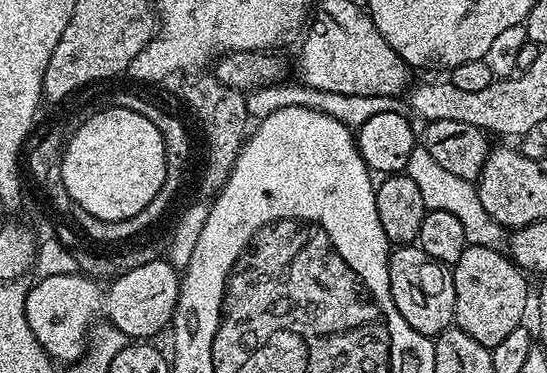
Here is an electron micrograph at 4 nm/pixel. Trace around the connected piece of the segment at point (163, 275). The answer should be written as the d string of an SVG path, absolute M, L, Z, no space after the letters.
M165 258L154 259L140 269L132 269L119 279L109 280L110 316L109 322L117 331L123 331L131 340L146 341L174 317L180 282L179 268L172 266Z

